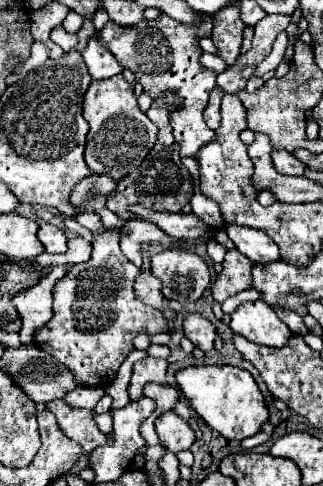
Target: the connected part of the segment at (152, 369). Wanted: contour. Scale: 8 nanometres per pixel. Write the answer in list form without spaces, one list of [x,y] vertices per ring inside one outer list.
[[[144,359],[134,363],[128,393],[130,400],[137,401],[143,395],[143,388],[149,382],[164,384],[166,378],[166,359]]]

